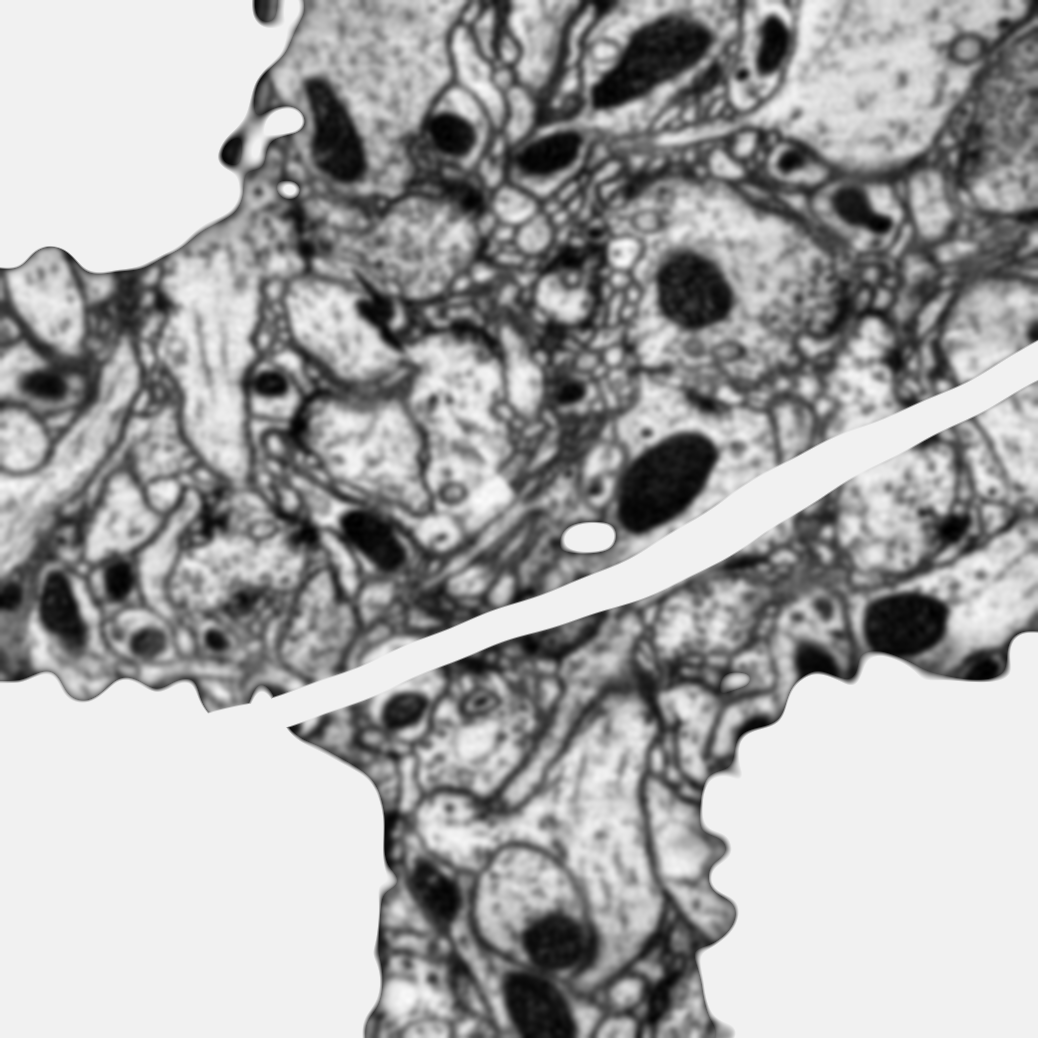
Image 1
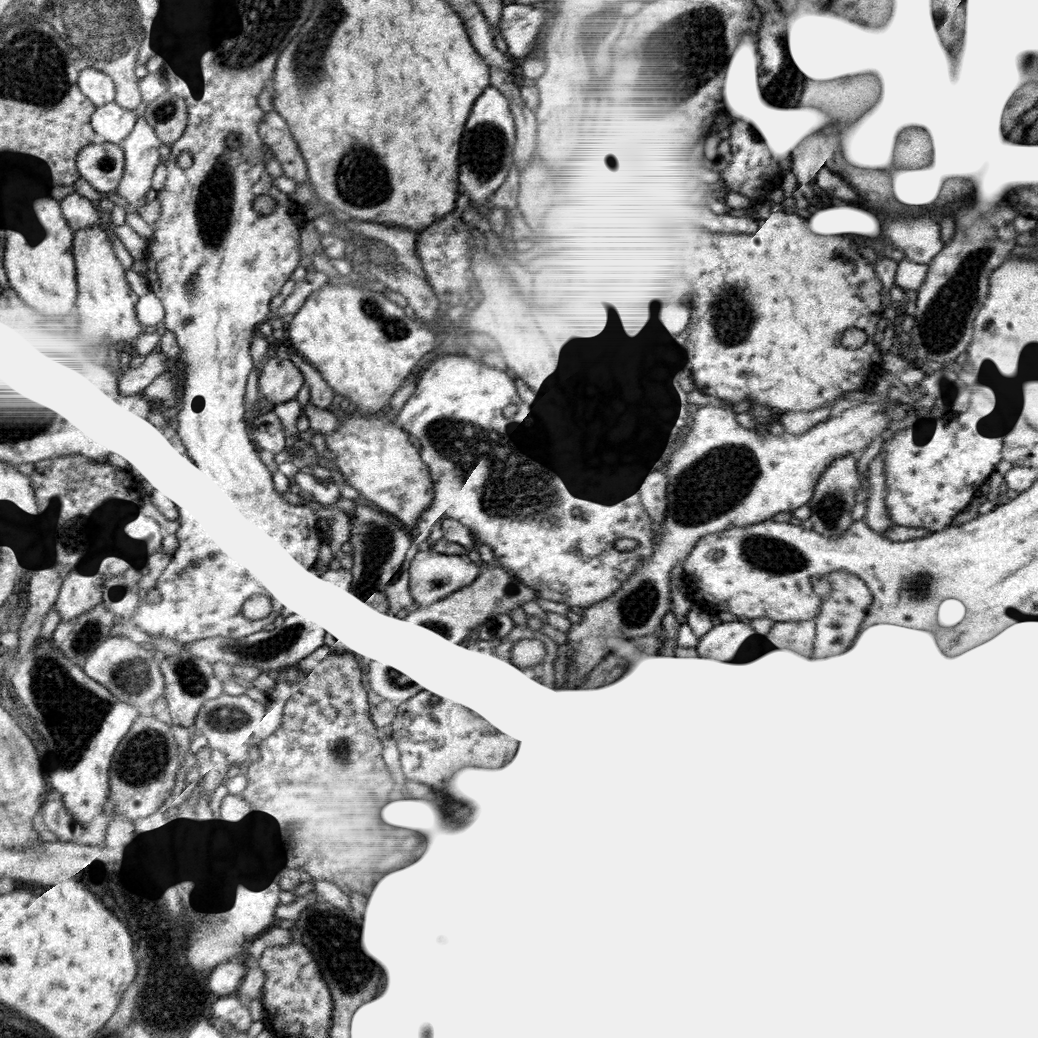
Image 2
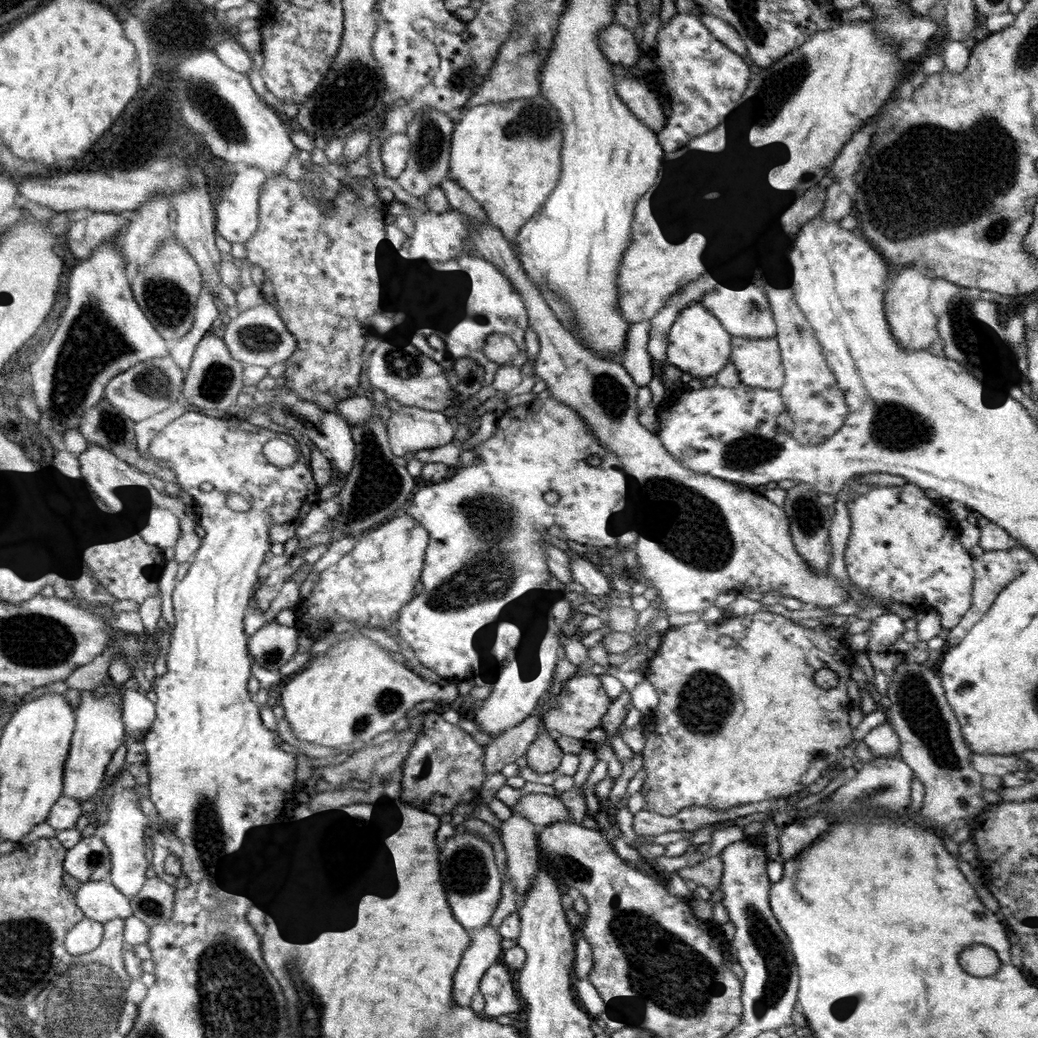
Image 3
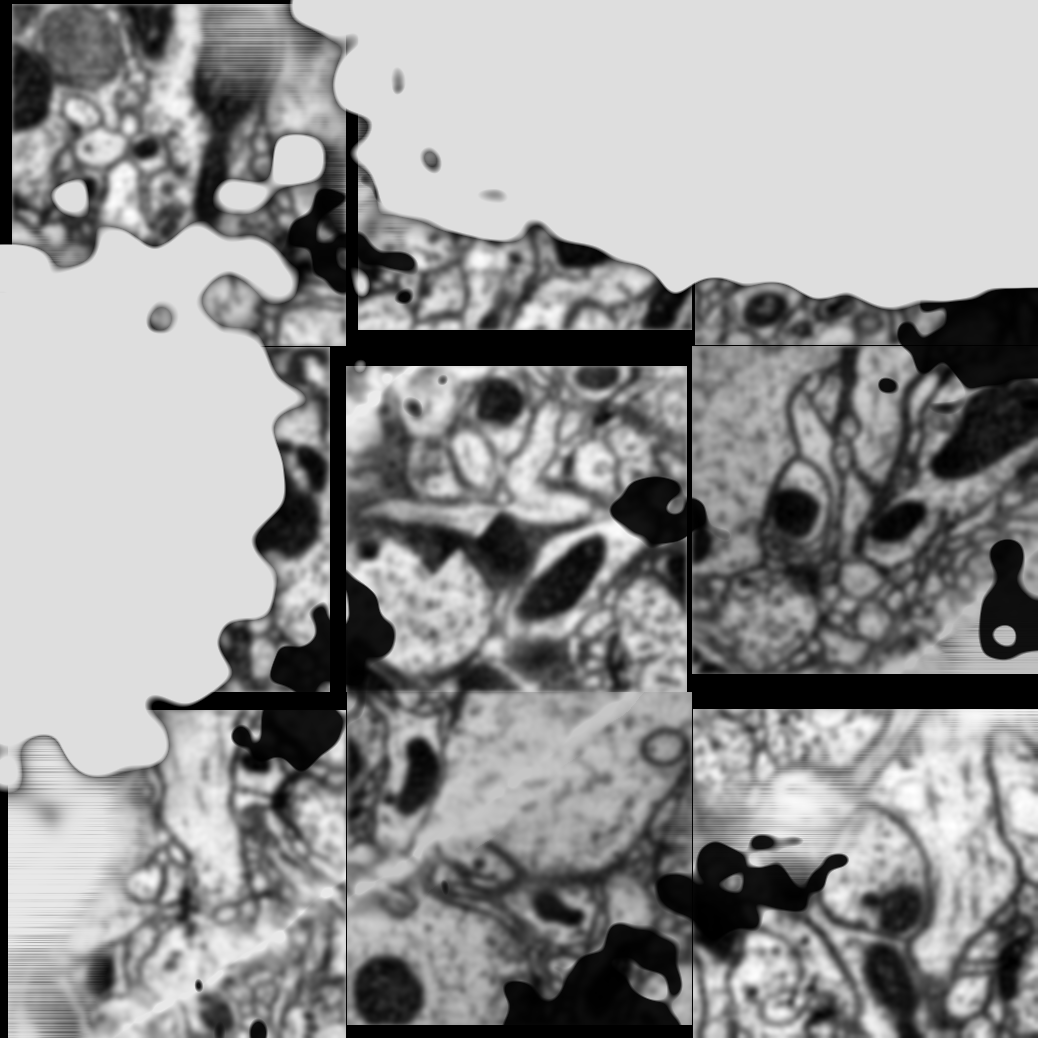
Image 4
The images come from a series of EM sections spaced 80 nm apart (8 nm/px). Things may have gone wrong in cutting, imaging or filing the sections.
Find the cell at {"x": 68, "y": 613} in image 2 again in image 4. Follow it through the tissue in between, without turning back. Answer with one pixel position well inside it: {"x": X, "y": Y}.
{"x": 110, "y": 915}

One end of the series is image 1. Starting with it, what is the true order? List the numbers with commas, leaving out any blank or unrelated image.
1, 4, 3, 2

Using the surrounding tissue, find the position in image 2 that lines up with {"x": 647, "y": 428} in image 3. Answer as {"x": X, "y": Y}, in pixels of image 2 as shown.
{"x": 675, "y": 575}

